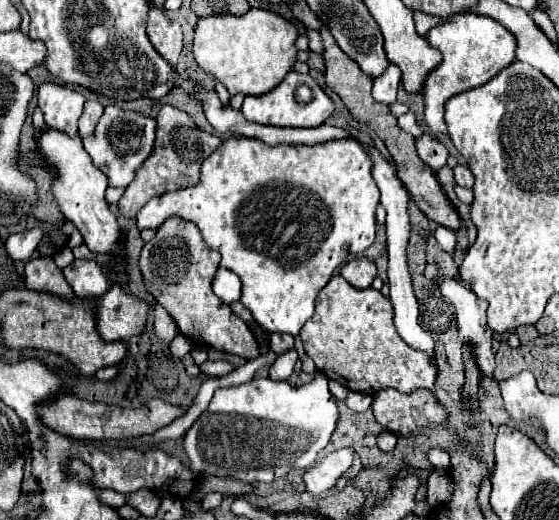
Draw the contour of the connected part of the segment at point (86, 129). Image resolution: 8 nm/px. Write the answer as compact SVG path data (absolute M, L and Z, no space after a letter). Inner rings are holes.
M94 99L86 101L86 111L84 111L84 115L82 115L80 123L78 123L80 135L90 135L94 131L98 119L102 117L102 111L104 111L104 107L98 101L94 101Z

